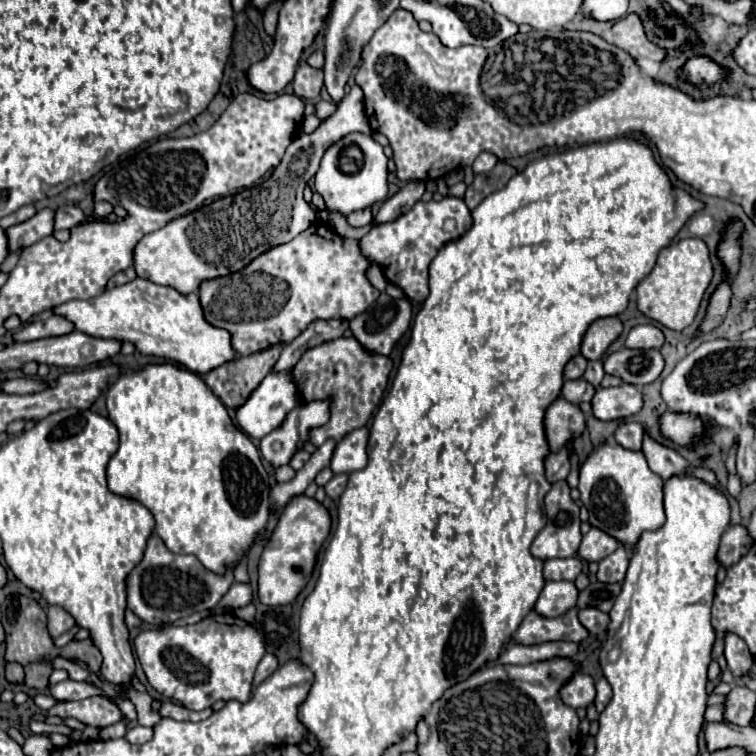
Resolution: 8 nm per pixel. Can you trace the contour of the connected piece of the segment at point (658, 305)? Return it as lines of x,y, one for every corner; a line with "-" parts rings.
685,238
659,252
655,268
637,284
637,308
665,328
687,328
701,306
703,294
713,280
713,262
707,244
701,238

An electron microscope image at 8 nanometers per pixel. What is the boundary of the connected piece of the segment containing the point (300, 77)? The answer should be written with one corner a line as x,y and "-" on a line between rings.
301,62
293,78
295,94
303,100
317,100
321,88
323,88
323,72
319,68
311,68
307,62

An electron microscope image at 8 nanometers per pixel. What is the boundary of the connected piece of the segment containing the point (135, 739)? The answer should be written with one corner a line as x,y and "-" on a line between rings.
135,726
135,728
129,728
125,738
131,742
131,744
145,744
149,742
153,736
153,730
151,728
145,728
145,726

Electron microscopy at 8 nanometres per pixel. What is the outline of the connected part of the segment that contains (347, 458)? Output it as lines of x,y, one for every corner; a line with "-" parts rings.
357,428
349,432
335,448
333,458
331,458
331,470
335,474
349,474
355,470
363,470
367,466
367,438
369,430

